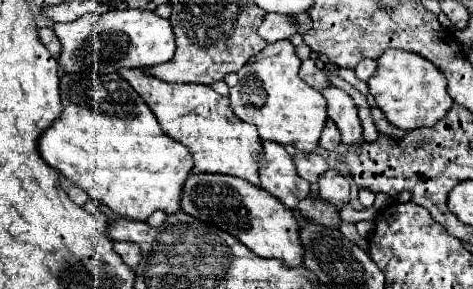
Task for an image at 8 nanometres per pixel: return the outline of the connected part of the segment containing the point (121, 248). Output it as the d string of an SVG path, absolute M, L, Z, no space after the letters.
M114 242L114 250L122 256L122 260L134 268L140 260L140 246L134 242Z

